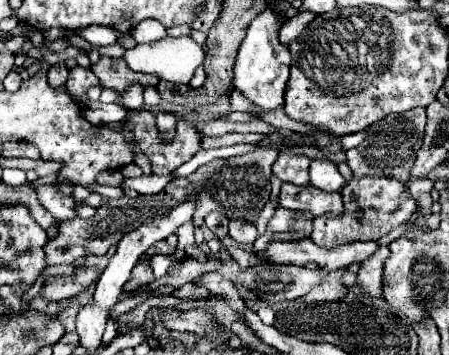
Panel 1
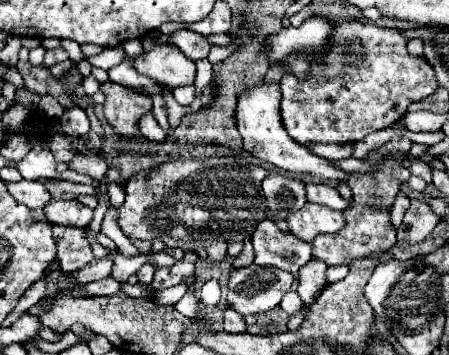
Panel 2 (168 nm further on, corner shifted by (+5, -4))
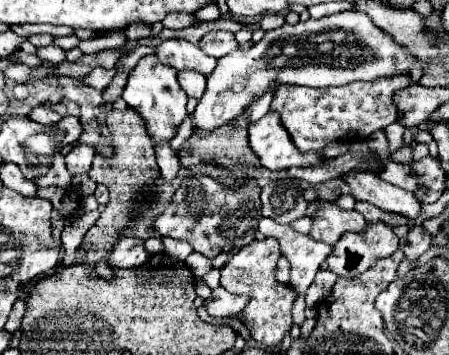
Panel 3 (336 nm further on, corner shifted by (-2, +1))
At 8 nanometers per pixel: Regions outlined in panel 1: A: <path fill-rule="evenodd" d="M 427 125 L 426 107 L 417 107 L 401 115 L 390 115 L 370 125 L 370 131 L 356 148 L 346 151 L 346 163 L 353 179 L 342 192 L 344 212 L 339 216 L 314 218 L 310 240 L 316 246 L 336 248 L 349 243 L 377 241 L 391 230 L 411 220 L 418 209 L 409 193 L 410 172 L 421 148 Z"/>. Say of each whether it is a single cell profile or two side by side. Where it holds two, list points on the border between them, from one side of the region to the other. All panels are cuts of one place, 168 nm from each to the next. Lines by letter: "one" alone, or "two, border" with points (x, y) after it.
A: two, border (354, 177), (384, 175), (389, 178), (399, 179), (407, 184)

